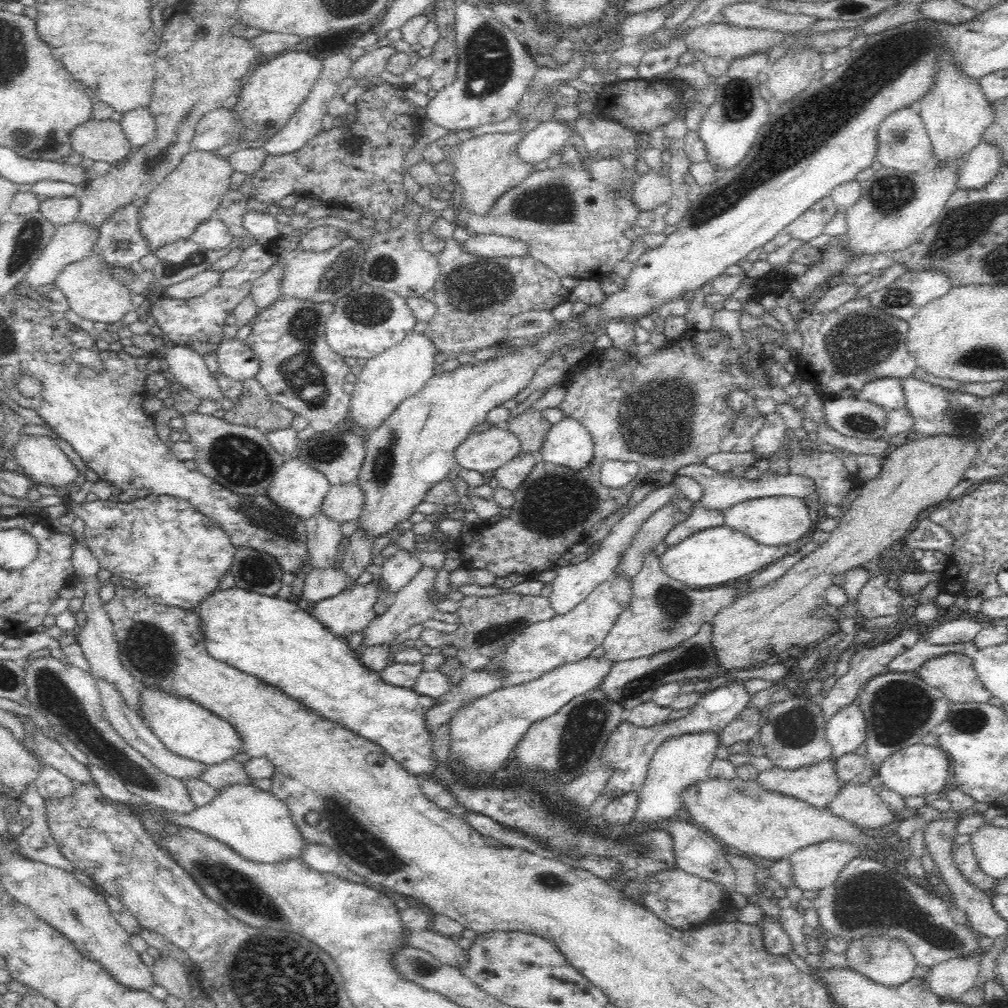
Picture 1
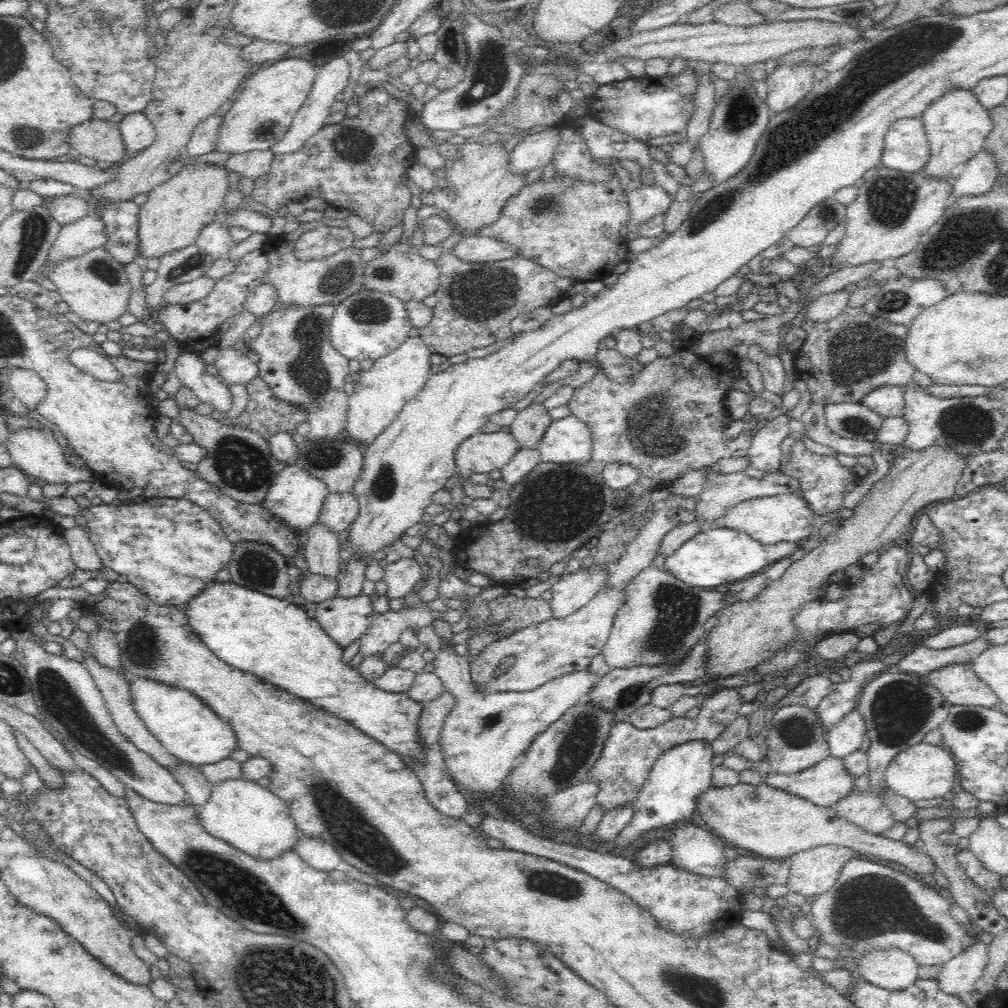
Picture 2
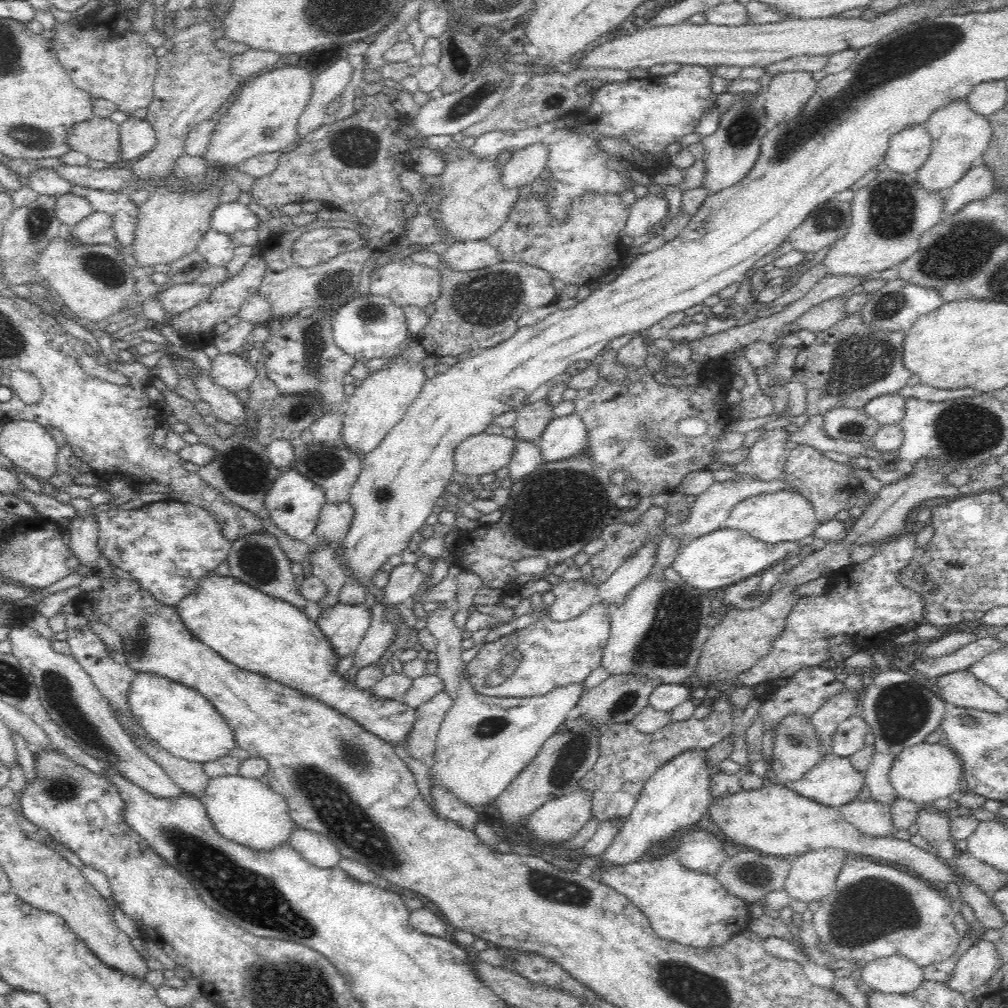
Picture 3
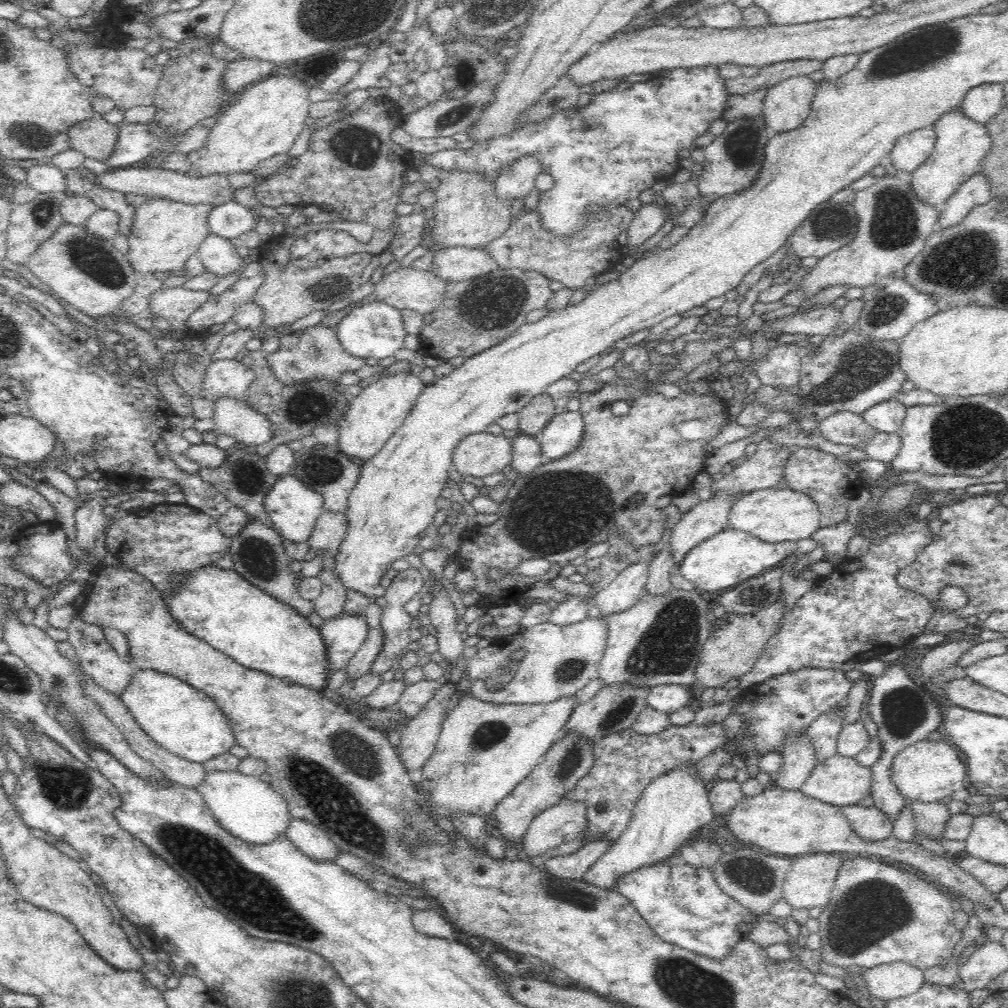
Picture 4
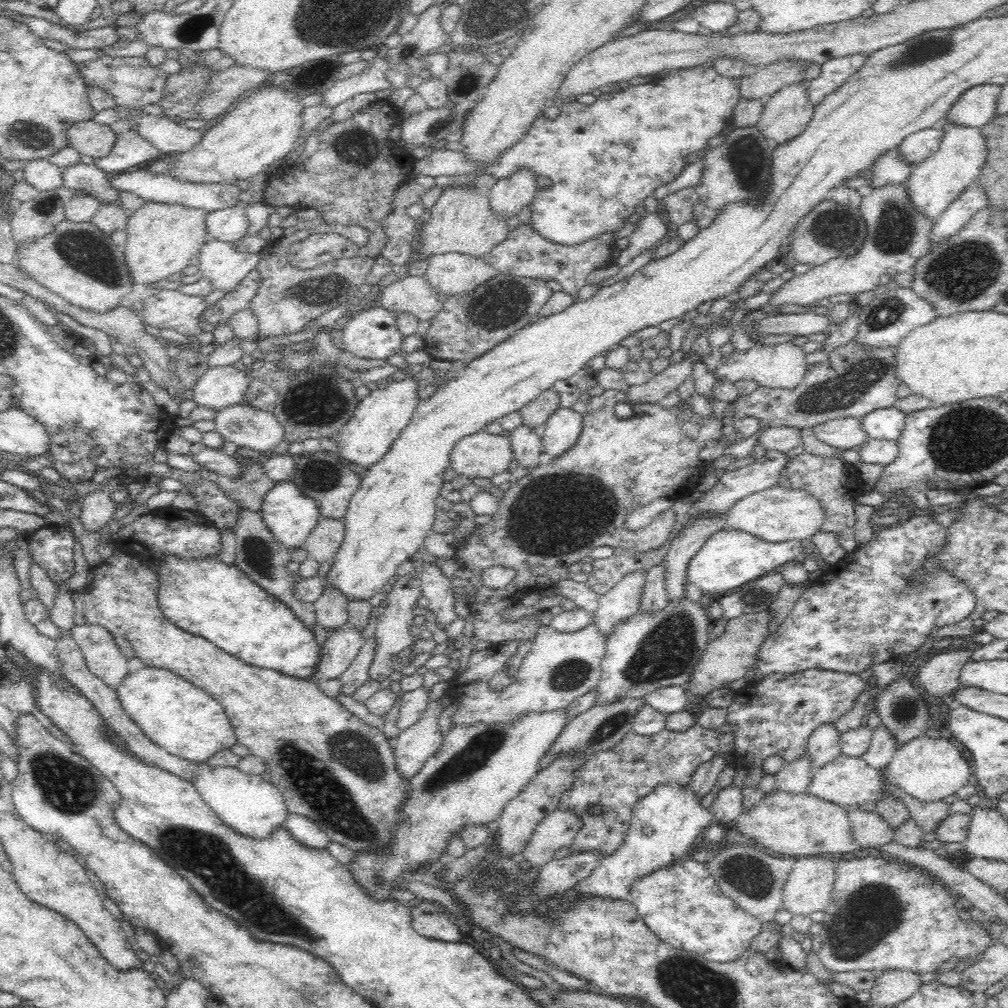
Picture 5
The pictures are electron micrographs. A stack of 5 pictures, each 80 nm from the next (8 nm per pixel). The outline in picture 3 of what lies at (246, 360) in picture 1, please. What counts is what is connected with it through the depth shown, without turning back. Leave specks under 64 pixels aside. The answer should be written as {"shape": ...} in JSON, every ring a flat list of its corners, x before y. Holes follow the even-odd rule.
{"shape":[[232,354,216,355,206,373,212,383,232,394,247,390,256,376,255,368,248,361]]}

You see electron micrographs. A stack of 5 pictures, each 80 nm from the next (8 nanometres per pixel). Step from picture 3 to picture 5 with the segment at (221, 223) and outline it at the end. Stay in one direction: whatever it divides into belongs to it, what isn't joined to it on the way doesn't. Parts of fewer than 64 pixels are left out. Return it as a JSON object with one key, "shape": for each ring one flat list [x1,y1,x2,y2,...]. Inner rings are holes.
{"shape":[[244,205,207,214,205,221,208,239,237,244,245,236,248,226]]}

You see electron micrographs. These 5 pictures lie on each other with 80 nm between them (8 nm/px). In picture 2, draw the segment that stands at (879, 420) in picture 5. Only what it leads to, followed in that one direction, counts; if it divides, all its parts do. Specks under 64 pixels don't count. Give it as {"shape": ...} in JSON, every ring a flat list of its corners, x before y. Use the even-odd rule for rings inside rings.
{"shape":[[896,386,880,387,870,391,863,400,870,411,880,415,882,420,890,417,902,417,905,400,903,389]]}

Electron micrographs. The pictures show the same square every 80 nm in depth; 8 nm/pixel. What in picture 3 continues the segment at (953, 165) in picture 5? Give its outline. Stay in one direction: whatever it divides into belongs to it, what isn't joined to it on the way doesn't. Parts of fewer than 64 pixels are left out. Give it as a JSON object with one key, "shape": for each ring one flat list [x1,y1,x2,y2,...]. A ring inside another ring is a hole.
{"shape":[[966,99,948,104,944,110,936,110,926,124,932,135,932,150,928,160,917,170,916,183,928,193,940,193,945,198,949,190,982,160,991,139,991,127,987,118,975,114]]}

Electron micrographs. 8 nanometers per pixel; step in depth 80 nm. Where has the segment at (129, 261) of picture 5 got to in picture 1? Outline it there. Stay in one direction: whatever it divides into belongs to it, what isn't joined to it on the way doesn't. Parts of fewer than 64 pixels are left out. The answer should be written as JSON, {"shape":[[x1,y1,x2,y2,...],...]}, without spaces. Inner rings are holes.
{"shape":[[192,150,186,154,178,168,160,182,139,208,139,227,146,239,148,254,178,241,191,240,204,221,214,218,222,197,230,189,232,172,228,158]]}

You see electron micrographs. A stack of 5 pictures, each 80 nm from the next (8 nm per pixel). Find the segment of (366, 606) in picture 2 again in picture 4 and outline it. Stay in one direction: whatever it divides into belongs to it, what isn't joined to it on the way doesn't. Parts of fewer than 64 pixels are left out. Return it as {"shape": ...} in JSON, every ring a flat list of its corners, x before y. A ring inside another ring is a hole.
{"shape":[[348,613,322,624,319,630,326,647,328,674,345,670,364,642,368,628,362,616]]}

